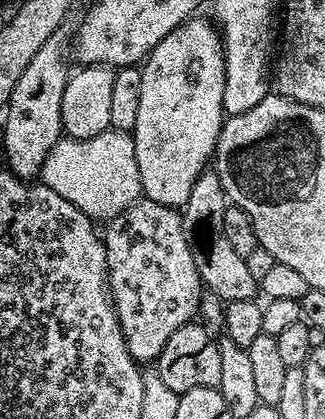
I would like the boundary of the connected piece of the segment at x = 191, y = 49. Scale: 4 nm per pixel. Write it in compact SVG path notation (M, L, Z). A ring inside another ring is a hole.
M201 17L189 18L179 24L179 28L167 32L140 67L143 88L139 88L139 117L131 133L135 160L139 164L141 192L148 201L174 208L185 207L191 188L195 188L195 182L216 155L219 132L227 117L223 108L225 49L221 46L221 31L208 17Z

